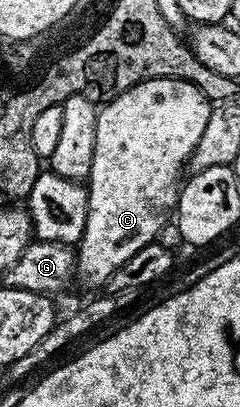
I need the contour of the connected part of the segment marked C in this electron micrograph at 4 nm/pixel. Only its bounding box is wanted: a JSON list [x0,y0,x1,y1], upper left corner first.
[75,80,212,289]

